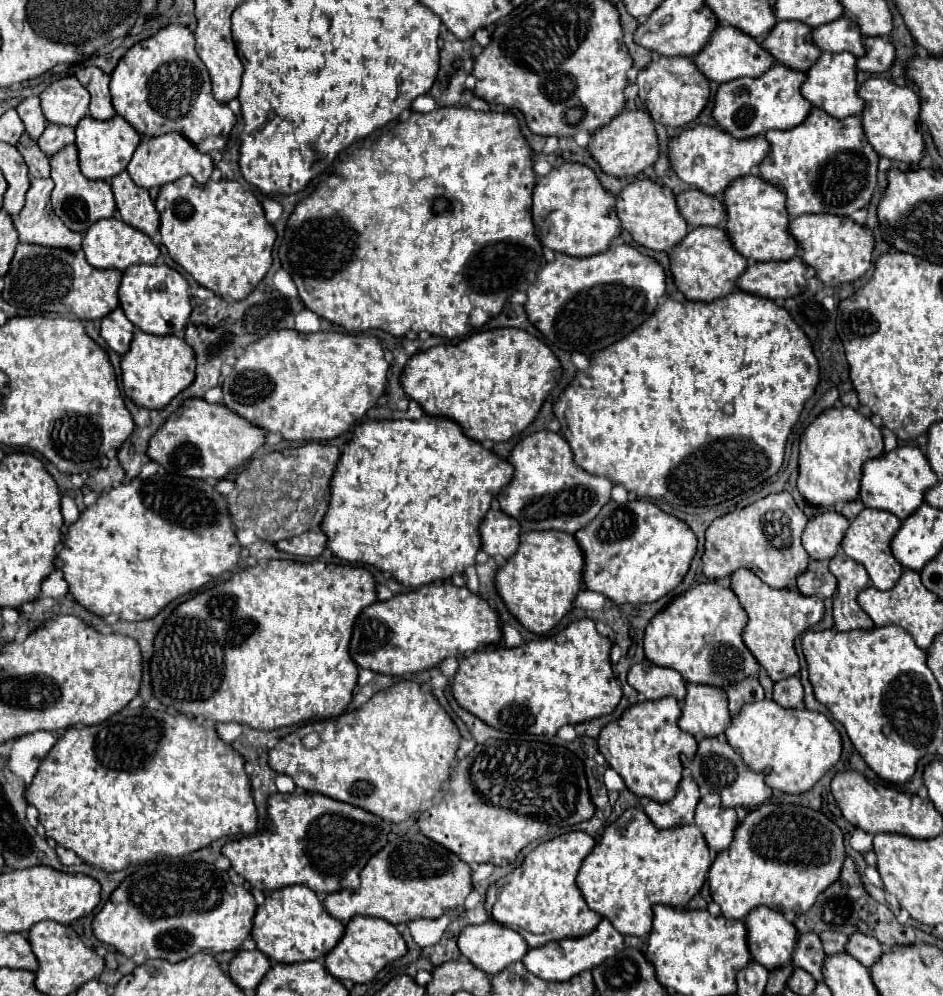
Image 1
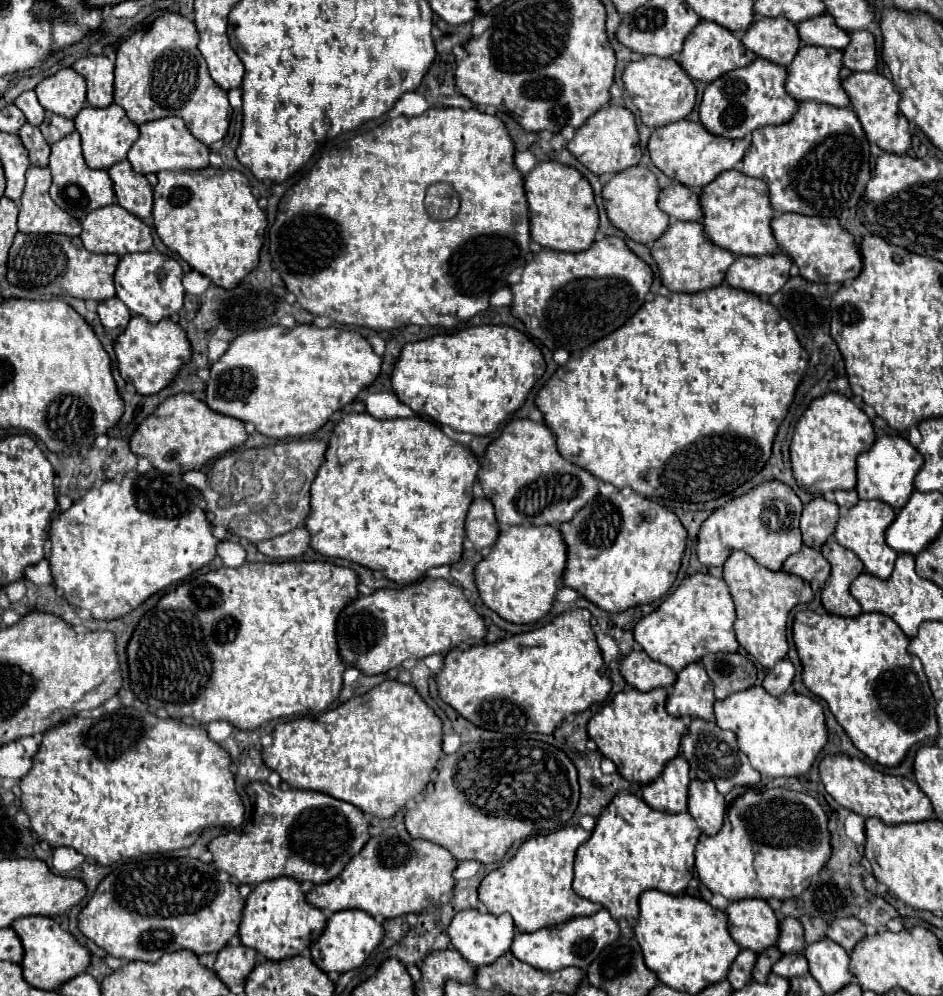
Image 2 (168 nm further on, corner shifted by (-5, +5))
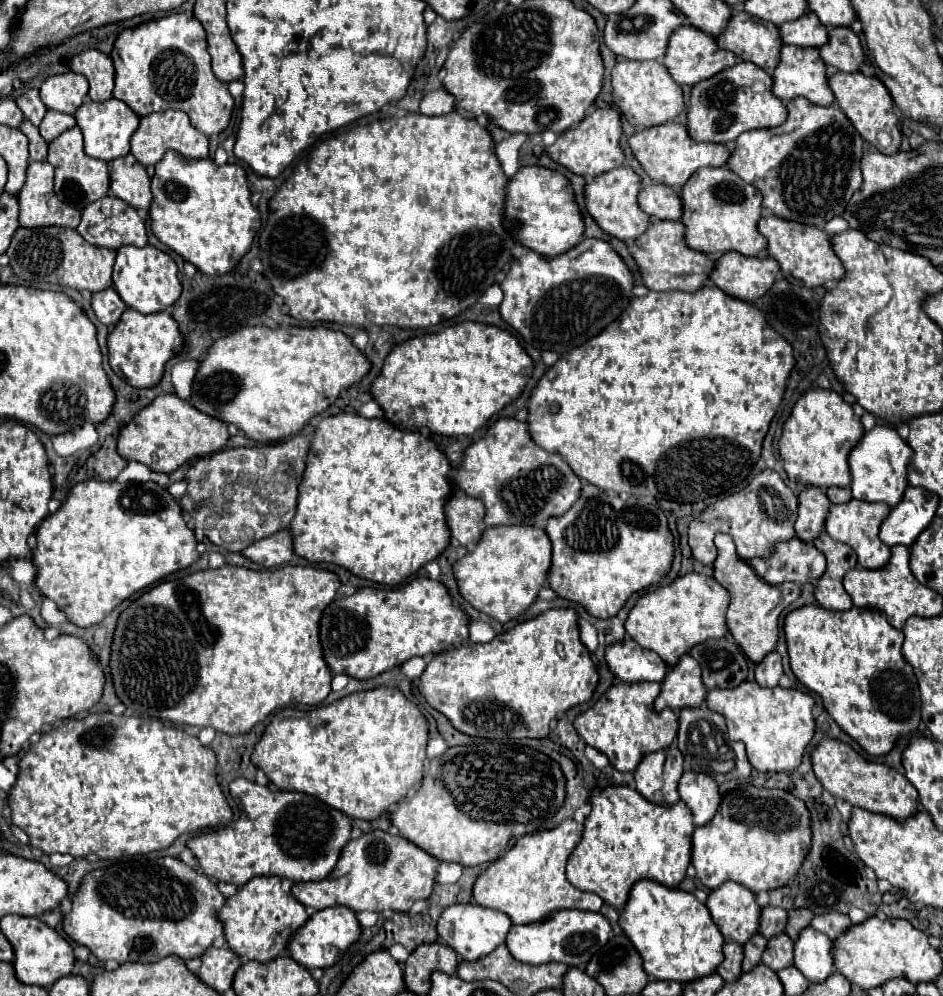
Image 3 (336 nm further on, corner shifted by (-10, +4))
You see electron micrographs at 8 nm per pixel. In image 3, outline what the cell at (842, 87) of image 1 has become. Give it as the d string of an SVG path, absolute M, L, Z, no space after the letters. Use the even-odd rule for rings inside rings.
M783 46L779 54L779 62L773 70L773 94L787 102L793 98L807 98L813 104L819 106L829 106L835 102L833 92L829 90L827 84L827 74L825 74L825 64L821 62L821 56L817 54L817 48L799 48L799 46Z

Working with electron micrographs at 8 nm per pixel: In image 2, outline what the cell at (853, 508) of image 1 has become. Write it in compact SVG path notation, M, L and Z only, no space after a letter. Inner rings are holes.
M852 489L852 491L836 491L834 493L834 499L836 499L836 503L842 507L842 509L850 509L850 507L854 507L860 499L858 499L858 493Z

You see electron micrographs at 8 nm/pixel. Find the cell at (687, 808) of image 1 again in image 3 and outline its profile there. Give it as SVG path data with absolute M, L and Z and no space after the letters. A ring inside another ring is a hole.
M675 742L651 754L645 754L633 772L637 792L655 804L673 804L677 798L677 778L681 778L683 758Z

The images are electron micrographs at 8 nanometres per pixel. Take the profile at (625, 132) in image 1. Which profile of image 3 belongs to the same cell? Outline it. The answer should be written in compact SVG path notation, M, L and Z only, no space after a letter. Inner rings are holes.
M597 108L593 112L589 112L577 126L565 130L563 134L557 136L555 144L547 146L547 156L565 166L567 170L571 170L573 174L579 176L597 176L603 172L609 172L613 168L623 166L623 150L619 148L619 138L621 138L621 116L615 108Z

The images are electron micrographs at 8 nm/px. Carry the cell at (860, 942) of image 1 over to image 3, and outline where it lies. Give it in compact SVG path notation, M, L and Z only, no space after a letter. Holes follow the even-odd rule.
M827 912L827 914L819 914L813 916L811 926L823 934L827 934L831 940L835 940L839 934L843 934L843 930L847 930L851 926L851 920L845 914L839 912Z

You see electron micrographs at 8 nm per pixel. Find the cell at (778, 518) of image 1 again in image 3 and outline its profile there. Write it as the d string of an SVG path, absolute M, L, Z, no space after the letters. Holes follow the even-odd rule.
M765 468L763 472L759 472L741 492L735 492L719 502L715 502L713 506L707 506L691 524L689 524L689 548L691 548L691 554L695 560L699 560L701 564L713 564L715 562L715 546L713 546L713 536L717 532L725 532L733 538L735 542L735 548L737 548L737 554L741 560L751 560L751 558L765 558L771 554L773 550L773 544L775 542L785 542L789 538L795 536L795 530L793 530L793 524L795 524L795 518L797 518L797 496L785 486L785 482L779 478L779 474L775 470L769 470Z

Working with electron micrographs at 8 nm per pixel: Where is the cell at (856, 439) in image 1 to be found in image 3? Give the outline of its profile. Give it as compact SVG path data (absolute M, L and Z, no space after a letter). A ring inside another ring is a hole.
M821 388L807 390L795 402L779 438L779 454L789 480L817 488L849 486L851 474L847 456L851 448L861 440L863 432L865 430L859 416L855 416L853 408L837 392Z

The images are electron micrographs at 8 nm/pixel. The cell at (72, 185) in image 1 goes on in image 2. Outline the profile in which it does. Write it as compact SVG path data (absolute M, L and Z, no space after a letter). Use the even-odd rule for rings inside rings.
M74 131L68 137L64 137L62 141L52 145L52 153L50 153L50 171L52 171L52 187L50 187L50 197L52 201L64 209L66 213L70 213L74 219L82 221L90 211L106 207L116 203L114 197L114 183L108 175L108 171L96 171L90 169L84 163L82 157L82 145L80 145L80 135Z

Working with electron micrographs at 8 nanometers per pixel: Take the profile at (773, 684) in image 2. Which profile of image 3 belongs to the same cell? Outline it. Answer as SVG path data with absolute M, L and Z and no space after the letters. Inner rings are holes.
M769 652L767 658L761 664L755 664L753 668L755 680L761 686L773 688L779 684L779 678L783 676L783 668L781 668L781 656L777 652Z

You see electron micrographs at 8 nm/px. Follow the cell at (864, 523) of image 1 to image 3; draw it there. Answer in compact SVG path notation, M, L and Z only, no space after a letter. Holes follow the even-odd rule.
M853 498L845 504L831 504L825 520L825 530L833 540L843 542L855 550L859 566L877 568L889 560L889 546L885 546L879 540L879 526L887 514L889 514L889 506L885 506L883 502L863 502Z

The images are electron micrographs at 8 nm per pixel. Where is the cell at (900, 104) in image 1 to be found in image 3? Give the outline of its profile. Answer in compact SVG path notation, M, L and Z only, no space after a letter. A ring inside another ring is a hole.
M835 72L829 76L829 88L835 94L837 106L845 112L849 122L857 128L857 132L883 154L895 154L901 146L901 130L899 120L893 114L893 100L891 94L885 90L883 82L875 76L865 76L861 72Z

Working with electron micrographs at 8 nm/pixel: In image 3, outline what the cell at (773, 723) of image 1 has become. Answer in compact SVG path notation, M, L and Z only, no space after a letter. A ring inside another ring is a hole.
M745 680L735 688L707 690L705 704L725 718L729 736L745 744L751 766L763 774L795 770L815 732L811 714L815 702L809 694L795 688L761 688L753 680Z

